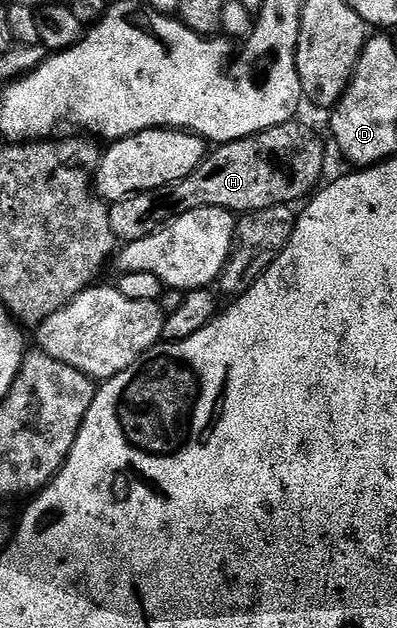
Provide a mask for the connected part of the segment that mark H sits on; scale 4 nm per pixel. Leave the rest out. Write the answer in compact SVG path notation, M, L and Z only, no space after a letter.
M293 119L285 125L229 141L227 145L216 145L213 153L211 150L204 162L177 185L167 185L154 191L136 193L124 201L111 202L108 205L110 231L114 231L117 242L127 243L142 239L173 217L207 205L243 215L274 207L277 203L296 203L299 197L307 198L321 184L324 145L298 122Z

